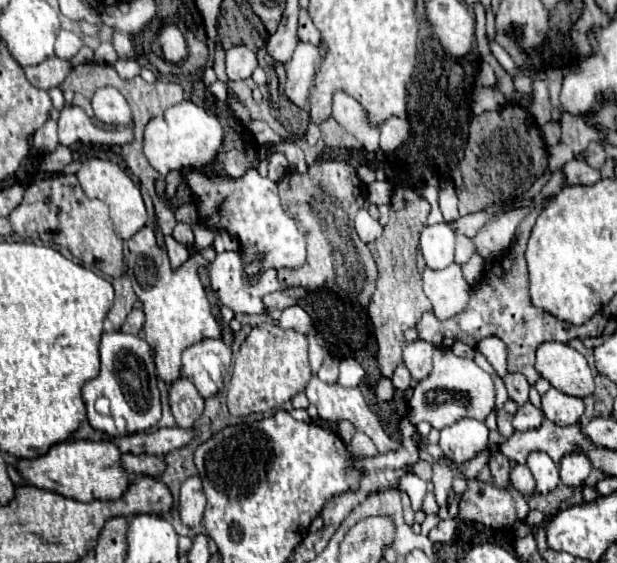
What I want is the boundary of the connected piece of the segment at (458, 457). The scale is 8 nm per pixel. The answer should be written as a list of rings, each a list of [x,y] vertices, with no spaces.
[[[462,418],[452,426],[440,430],[438,444],[444,456],[460,464],[464,458],[472,458],[476,450],[484,450],[484,446],[488,446],[488,428],[484,422],[478,422],[474,418]]]

